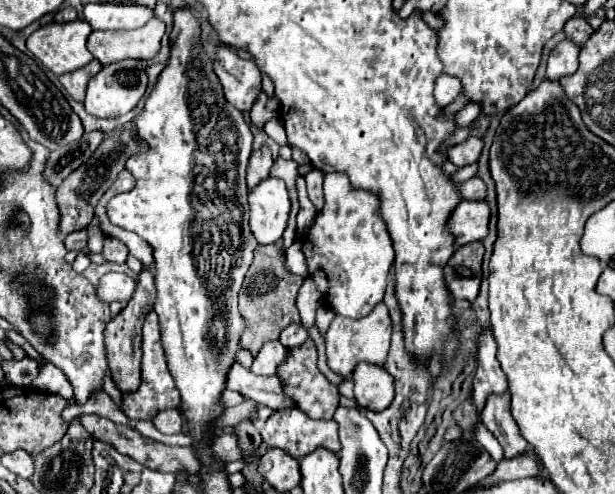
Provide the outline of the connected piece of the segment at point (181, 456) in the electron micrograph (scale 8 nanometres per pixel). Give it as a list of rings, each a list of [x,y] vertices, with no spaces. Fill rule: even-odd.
[[[84,414],[84,416],[80,416],[80,424],[88,430],[88,434],[90,434],[92,438],[112,444],[116,450],[120,450],[120,452],[126,454],[126,456],[132,456],[136,462],[144,464],[144,466],[150,468],[150,470],[160,470],[160,472],[178,472],[180,468],[186,468],[190,474],[196,474],[196,472],[200,470],[200,462],[198,462],[198,458],[196,458],[196,454],[194,454],[194,450],[192,450],[190,446],[188,446],[188,448],[166,446],[166,444],[154,442],[154,440],[142,438],[136,430],[126,428],[126,426],[118,426],[118,424],[114,424],[112,420],[102,418],[102,416],[96,416],[96,414]]]

